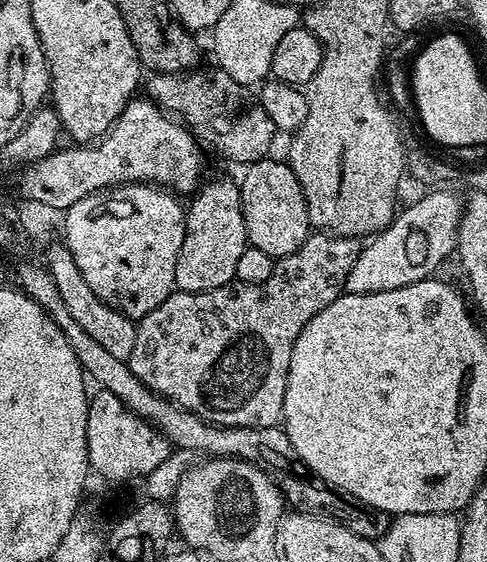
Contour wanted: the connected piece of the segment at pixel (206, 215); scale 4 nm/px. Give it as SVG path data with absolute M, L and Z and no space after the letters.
M228 178L207 182L191 195L192 203L186 206L184 239L182 248L178 248L178 264L174 268L176 290L206 292L229 285L235 279L242 252L249 246L239 185Z

